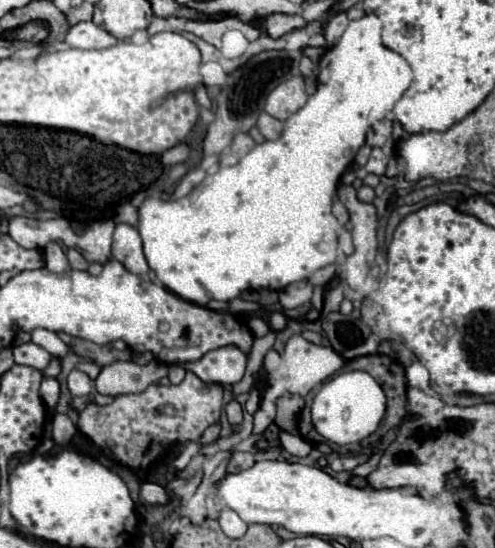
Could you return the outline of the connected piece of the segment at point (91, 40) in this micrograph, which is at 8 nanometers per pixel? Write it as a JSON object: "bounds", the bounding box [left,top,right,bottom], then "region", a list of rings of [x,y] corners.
{"bounds":[62,22,118,50],"region":[[[78,22],[74,26],[68,26],[62,40],[72,48],[86,48],[86,50],[108,48],[118,42],[114,36],[98,28],[94,22]]]}

